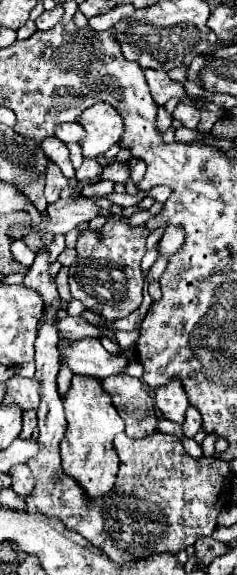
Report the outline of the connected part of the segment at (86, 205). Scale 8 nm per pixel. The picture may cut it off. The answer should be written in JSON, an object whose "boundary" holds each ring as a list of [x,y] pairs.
{"boundary":[[[79,195],[77,199],[59,199],[51,205],[47,205],[47,217],[43,219],[39,229],[33,227],[35,233],[69,233],[71,229],[79,227],[81,223],[89,223],[91,219],[101,215],[101,207],[91,197]]]}

